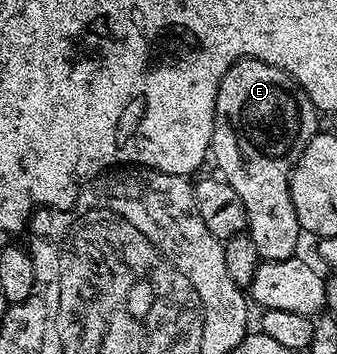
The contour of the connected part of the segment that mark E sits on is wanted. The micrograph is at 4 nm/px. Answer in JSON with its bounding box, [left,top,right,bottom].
[210,60,318,261]

